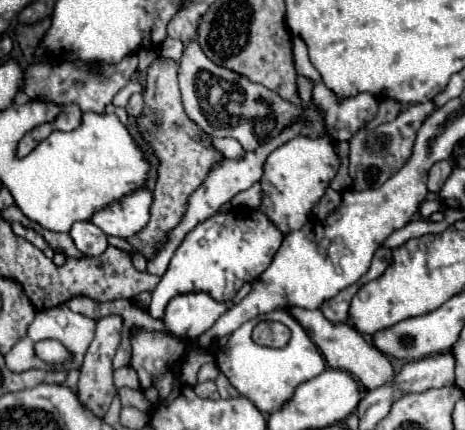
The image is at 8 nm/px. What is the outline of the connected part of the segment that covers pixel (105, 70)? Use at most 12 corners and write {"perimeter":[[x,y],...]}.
{"perimeter":[[137,54],[119,64],[31,64],[31,100],[101,114],[131,80]]}

